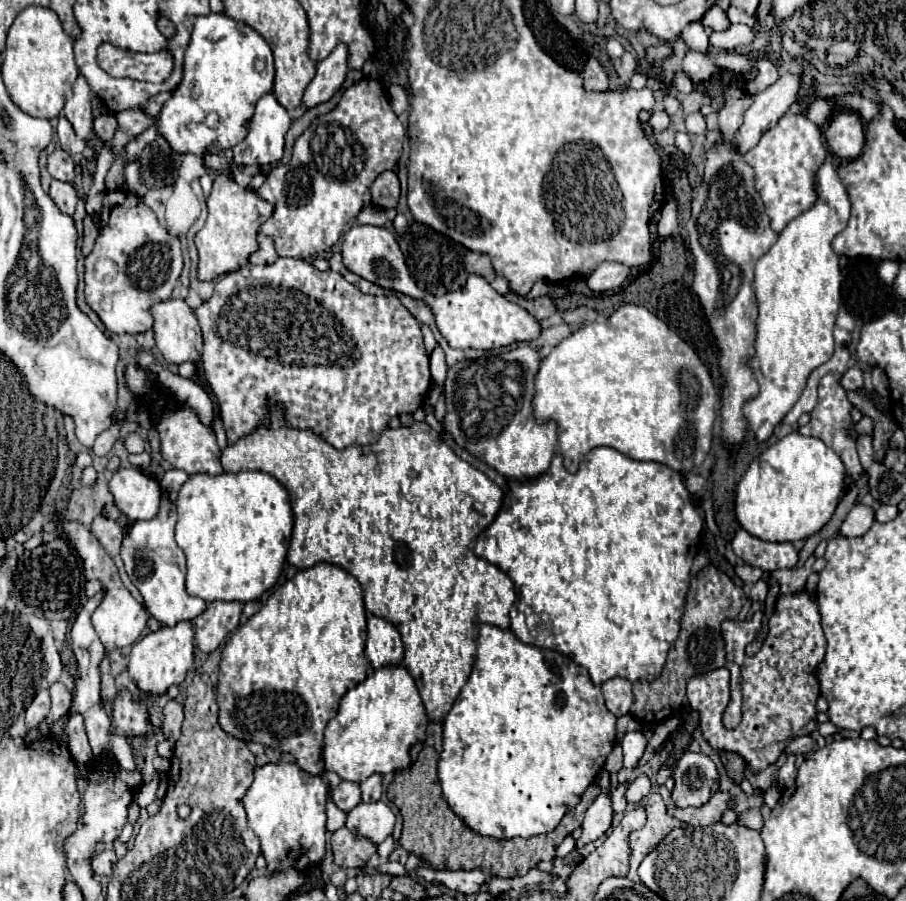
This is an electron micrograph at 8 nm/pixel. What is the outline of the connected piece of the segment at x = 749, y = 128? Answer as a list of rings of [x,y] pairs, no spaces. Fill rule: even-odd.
[[[784,73],[772,83],[766,91],[752,97],[750,107],[746,109],[744,123],[738,131],[738,139],[734,145],[738,151],[746,153],[750,147],[758,145],[760,137],[770,131],[780,117],[786,115],[792,103],[800,97],[800,75],[798,73]]]

